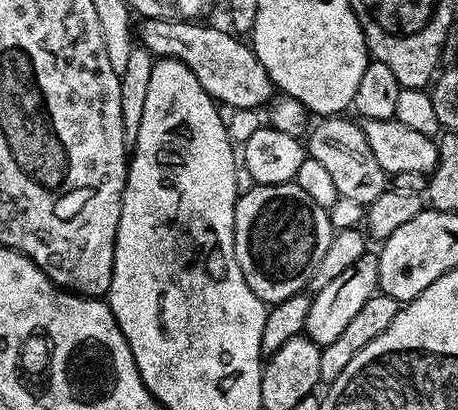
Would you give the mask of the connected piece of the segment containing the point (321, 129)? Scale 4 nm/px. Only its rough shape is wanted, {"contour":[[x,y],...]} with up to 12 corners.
{"contour":[[343,116],[316,121],[310,158],[340,199],[365,208],[388,189],[362,129]]}

